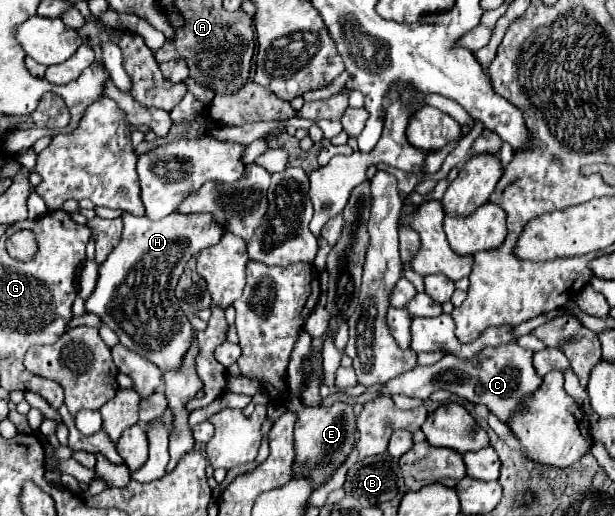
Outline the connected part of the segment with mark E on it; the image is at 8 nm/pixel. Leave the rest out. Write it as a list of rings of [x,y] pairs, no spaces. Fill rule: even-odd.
[[[290,397],[286,409],[294,409],[298,413],[298,421],[294,427],[294,449],[296,459],[292,471],[296,477],[306,477],[314,489],[320,489],[332,473],[344,465],[346,457],[352,453],[356,443],[356,415],[350,413],[350,405],[334,403],[332,407],[302,407],[300,399]]]

